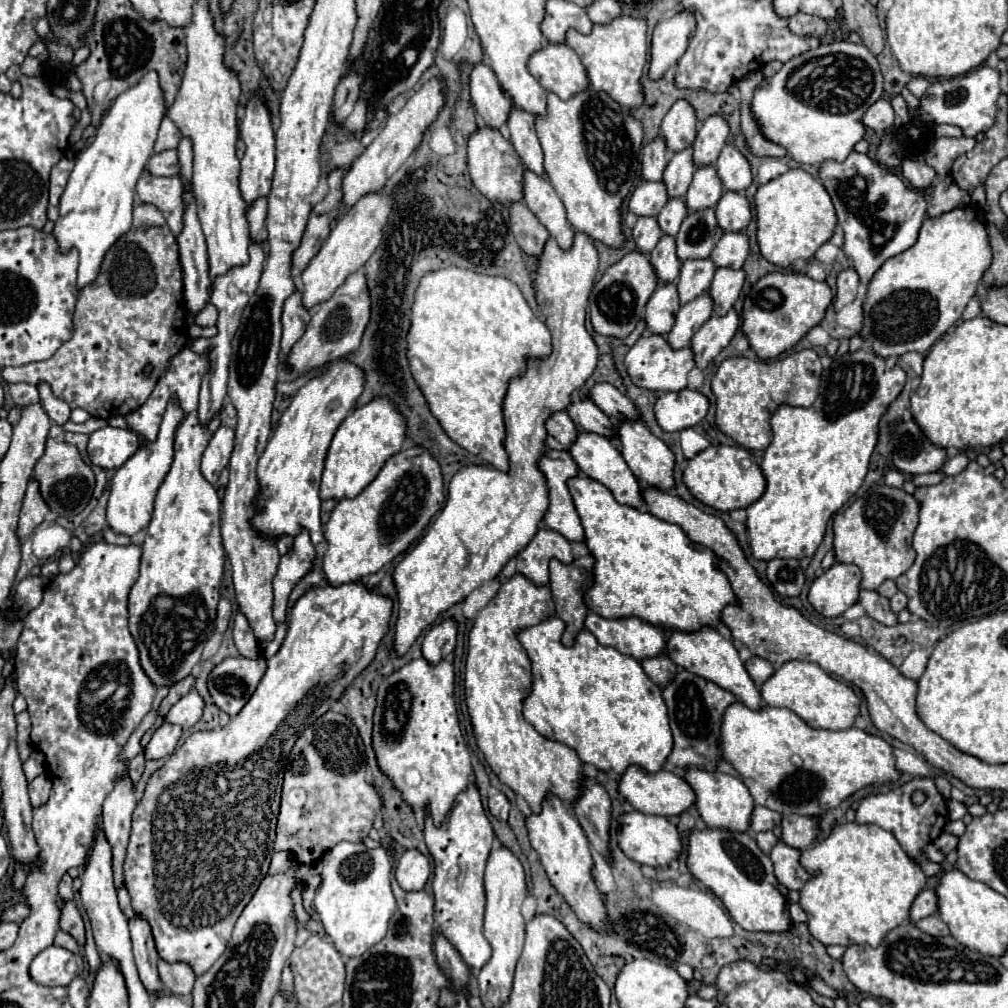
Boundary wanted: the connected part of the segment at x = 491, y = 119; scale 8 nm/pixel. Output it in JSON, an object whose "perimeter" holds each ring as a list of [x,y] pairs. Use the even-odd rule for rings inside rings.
{"perimeter":[[[482,62],[482,64],[476,64],[474,70],[472,70],[472,76],[470,76],[470,94],[472,94],[472,104],[476,112],[476,121],[479,128],[486,126],[498,130],[498,128],[504,128],[506,126],[506,114],[510,114],[510,96],[500,88],[498,80],[496,80],[496,74]]]}

